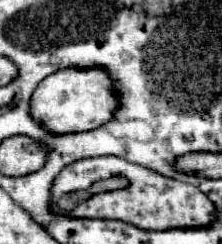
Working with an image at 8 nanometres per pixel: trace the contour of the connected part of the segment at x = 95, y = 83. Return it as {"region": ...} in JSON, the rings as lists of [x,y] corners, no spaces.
{"region":[[[100,66],[92,68],[62,68],[54,74],[46,76],[32,94],[30,110],[34,118],[40,118],[48,130],[54,134],[68,134],[68,132],[86,132],[108,124],[116,110],[120,108],[120,96],[114,90],[114,80],[108,70]]]}

